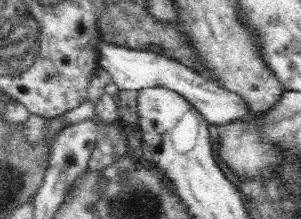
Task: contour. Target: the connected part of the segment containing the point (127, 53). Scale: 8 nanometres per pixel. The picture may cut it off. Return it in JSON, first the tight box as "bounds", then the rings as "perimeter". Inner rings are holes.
{"bounds":[95,40,248,125],"perimeter":[[[100,40],[95,48],[97,63],[105,68],[113,78],[120,92],[137,92],[148,86],[169,88],[183,96],[208,121],[208,124],[226,125],[235,120],[246,118],[248,105],[239,94],[224,88],[219,82],[203,73],[188,68],[184,63],[167,57],[165,54],[140,49],[131,49],[122,45]]]}

